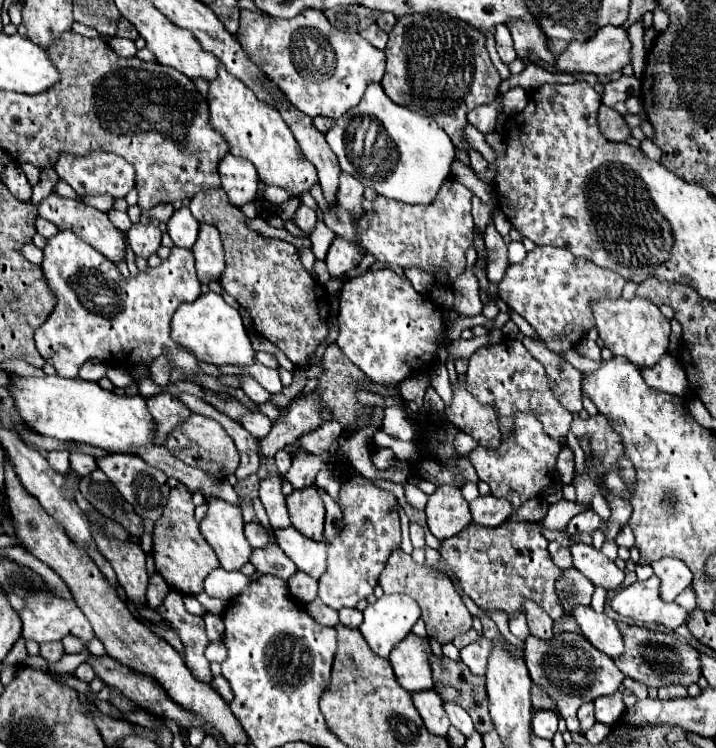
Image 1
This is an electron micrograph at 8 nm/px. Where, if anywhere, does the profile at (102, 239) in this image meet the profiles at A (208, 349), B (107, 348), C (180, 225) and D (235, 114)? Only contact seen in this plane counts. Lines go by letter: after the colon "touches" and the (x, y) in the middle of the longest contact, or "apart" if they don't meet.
A: apart
B: touches (90, 245)
C: apart
D: apart

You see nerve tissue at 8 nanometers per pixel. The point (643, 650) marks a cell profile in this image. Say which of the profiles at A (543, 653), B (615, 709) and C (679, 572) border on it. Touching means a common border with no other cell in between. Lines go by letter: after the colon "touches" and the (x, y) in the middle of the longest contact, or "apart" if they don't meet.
A: touches (619, 669)
B: apart
C: apart

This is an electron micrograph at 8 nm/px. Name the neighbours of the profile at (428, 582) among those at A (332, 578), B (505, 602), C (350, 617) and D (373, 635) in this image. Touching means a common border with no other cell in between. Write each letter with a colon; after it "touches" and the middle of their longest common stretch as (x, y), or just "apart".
A: touches (385, 565)
B: touches (442, 573)
C: apart
D: touches (410, 597)

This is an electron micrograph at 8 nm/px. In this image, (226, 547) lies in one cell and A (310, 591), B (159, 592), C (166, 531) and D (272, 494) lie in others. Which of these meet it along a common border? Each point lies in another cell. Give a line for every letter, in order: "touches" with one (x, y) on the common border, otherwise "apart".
A: apart
B: apart
C: touches (209, 544)
D: apart

